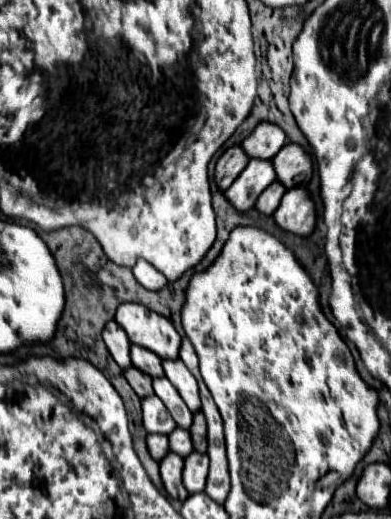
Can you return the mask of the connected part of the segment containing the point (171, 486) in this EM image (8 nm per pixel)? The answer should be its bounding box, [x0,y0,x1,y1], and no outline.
[159,453,189,501]

